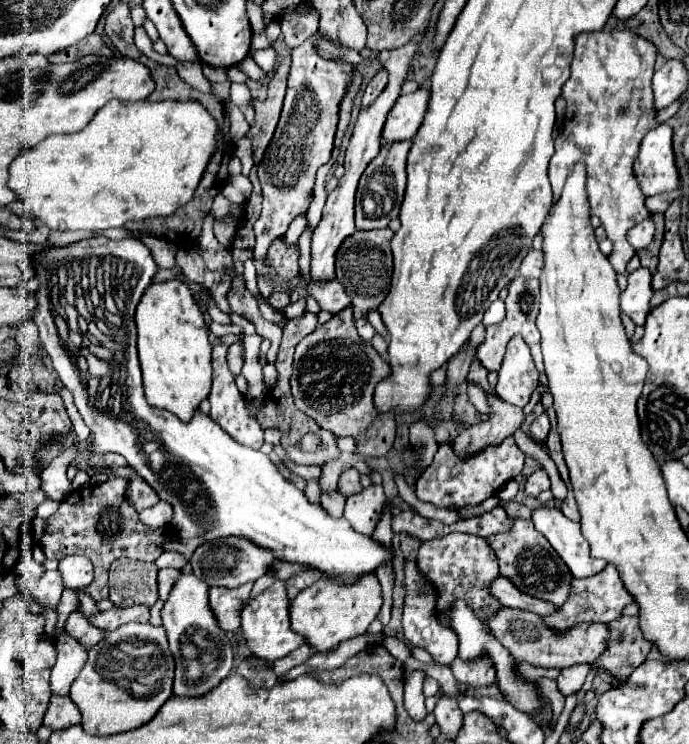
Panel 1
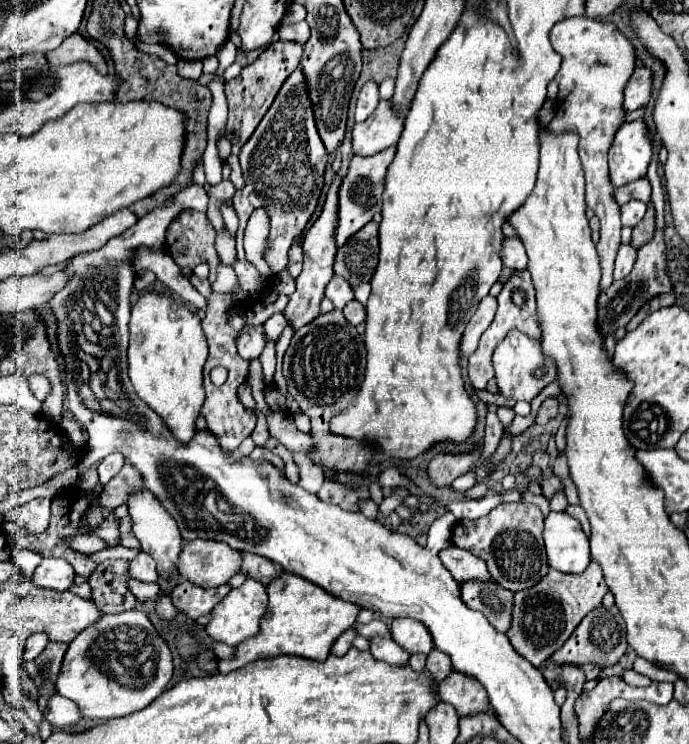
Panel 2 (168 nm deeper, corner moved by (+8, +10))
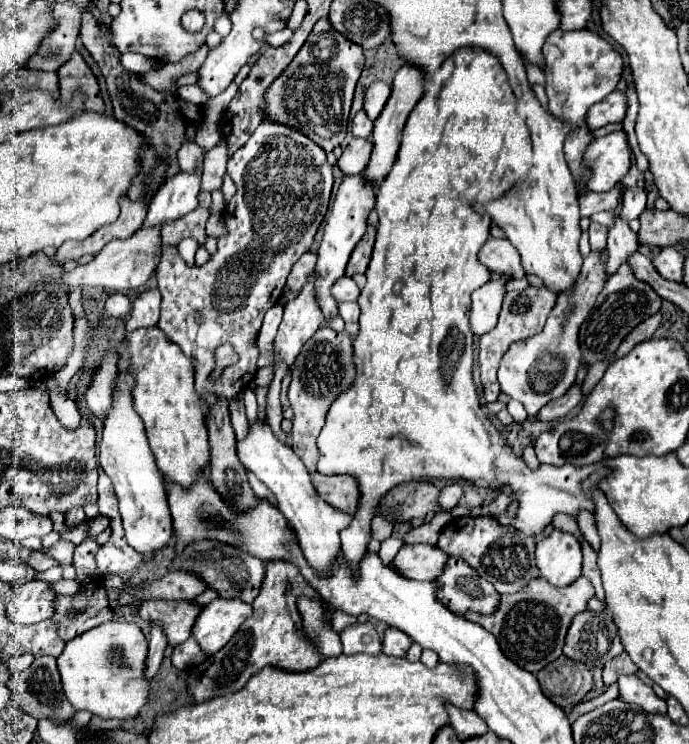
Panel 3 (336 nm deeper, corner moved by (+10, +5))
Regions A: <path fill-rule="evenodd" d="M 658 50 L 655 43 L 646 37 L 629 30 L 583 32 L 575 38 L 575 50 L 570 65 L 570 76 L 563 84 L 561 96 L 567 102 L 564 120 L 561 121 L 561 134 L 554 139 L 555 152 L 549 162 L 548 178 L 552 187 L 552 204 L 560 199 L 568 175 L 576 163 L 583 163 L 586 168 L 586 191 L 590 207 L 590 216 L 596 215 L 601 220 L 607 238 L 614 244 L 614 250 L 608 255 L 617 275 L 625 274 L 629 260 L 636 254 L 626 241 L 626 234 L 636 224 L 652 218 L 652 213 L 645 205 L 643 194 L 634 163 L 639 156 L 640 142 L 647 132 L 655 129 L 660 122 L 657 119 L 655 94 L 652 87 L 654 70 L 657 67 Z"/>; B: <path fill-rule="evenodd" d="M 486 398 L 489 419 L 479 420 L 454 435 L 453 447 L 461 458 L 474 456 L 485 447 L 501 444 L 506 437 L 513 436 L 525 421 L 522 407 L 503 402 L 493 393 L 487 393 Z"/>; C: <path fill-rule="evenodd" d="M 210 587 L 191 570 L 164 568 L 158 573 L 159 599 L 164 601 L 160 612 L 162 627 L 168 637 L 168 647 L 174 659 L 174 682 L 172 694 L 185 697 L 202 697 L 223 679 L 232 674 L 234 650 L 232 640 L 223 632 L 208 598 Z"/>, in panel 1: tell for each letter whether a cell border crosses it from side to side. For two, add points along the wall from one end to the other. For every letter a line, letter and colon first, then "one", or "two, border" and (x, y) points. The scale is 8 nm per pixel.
A: one
B: one
C: two, border (183, 571), (175, 580), (170, 593), (164, 601)

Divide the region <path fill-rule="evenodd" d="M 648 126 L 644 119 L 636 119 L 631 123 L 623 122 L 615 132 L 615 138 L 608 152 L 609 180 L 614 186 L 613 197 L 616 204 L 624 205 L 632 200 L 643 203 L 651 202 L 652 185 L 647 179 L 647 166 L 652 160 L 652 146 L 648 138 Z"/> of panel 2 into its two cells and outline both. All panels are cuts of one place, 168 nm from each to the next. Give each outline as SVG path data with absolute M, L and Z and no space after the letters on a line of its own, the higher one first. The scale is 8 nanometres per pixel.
M644 119L623 122L615 132L608 152L609 180L614 188L646 177L647 166L652 160L652 146Z
M646 177L635 181L629 181L626 185L614 188L613 197L616 204L624 205L632 200L643 203L651 202L652 185Z

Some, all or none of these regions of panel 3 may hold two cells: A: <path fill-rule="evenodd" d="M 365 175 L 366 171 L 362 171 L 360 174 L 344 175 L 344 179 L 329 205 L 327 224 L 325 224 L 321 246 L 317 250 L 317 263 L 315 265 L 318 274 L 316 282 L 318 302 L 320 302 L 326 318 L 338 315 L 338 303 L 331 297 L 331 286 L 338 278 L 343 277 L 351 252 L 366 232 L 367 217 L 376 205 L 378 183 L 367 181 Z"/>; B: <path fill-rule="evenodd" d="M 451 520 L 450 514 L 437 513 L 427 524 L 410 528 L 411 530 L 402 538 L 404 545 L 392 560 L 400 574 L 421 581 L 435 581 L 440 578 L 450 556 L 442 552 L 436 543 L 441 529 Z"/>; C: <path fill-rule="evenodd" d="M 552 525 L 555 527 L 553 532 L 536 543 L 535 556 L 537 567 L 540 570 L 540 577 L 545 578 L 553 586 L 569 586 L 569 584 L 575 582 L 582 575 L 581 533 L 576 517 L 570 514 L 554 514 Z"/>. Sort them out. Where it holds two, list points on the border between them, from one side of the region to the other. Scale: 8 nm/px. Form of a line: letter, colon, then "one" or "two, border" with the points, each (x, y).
A: one
B: two, border (404, 545), (418, 542), (435, 545)
C: two, border (555, 529), (570, 531), (579, 539)

